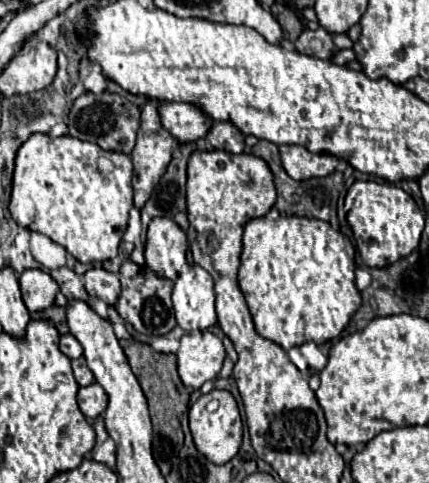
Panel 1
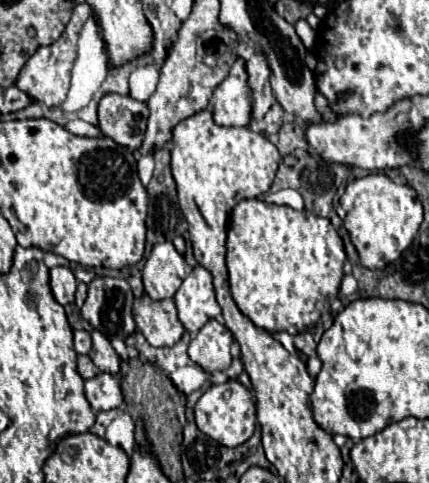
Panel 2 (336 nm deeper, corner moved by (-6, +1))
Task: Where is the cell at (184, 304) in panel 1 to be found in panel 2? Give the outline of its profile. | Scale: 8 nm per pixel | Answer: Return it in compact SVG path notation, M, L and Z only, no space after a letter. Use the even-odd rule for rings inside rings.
M196 265L174 295L174 303L178 317L188 333L198 333L206 321L216 319L220 315L220 307L214 297L212 273Z

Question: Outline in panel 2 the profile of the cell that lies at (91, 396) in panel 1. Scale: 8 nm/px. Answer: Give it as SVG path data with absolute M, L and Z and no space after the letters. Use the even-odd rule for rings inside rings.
M100 373L84 383L84 393L94 411L116 409L122 403L120 383L108 373Z

